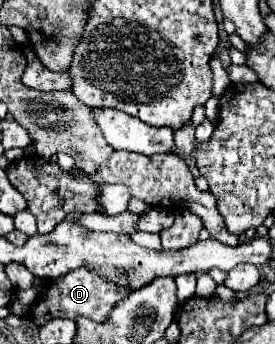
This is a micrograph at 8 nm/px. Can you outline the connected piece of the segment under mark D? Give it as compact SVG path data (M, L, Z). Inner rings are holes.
M77 268L61 278L47 282L45 290L39 294L37 302L31 308L31 318L37 326L43 326L47 320L61 316L67 316L69 320L77 320L79 316L85 316L93 322L107 322L109 312L117 306L117 302L125 300L131 292L133 292L131 286L121 286L87 268Z

